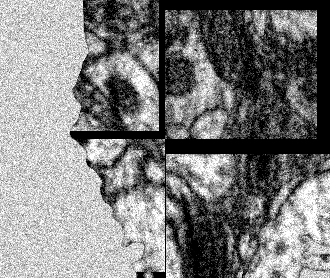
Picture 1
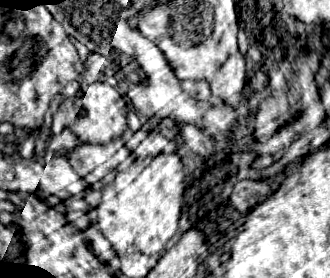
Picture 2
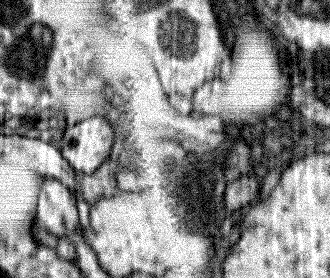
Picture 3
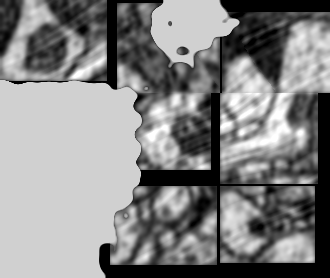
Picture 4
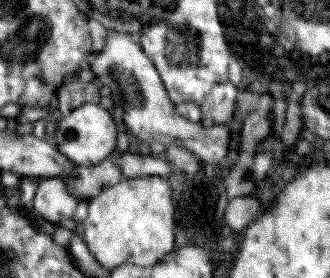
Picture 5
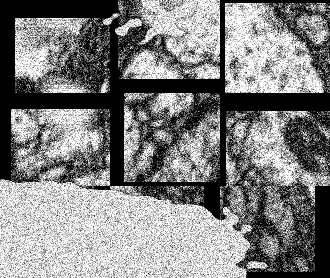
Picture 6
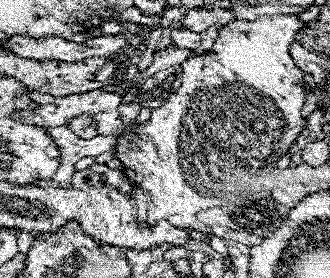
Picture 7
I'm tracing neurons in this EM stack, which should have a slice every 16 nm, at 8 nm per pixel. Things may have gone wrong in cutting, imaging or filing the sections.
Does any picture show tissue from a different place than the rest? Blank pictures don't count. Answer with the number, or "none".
7

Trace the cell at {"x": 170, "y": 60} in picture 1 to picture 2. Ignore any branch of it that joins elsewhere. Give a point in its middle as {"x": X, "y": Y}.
{"x": 203, "y": 24}

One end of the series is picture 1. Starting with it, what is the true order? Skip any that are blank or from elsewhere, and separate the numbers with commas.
1, 3, 4, 5, 6, 2

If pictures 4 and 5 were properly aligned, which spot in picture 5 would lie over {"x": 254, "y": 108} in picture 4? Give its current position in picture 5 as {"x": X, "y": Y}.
{"x": 184, "y": 89}

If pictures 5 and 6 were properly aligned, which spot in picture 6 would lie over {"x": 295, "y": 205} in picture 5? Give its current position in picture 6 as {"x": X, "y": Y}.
{"x": 257, "y": 24}

